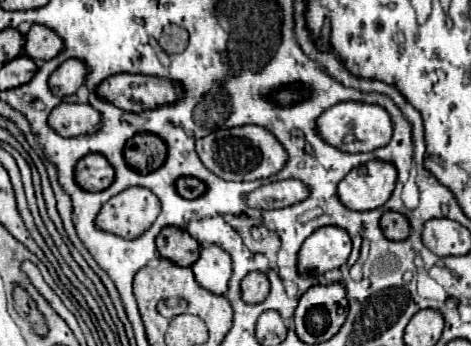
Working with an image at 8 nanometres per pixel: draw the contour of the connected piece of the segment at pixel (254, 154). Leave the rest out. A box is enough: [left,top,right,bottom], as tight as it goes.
[196,125,288,181]

